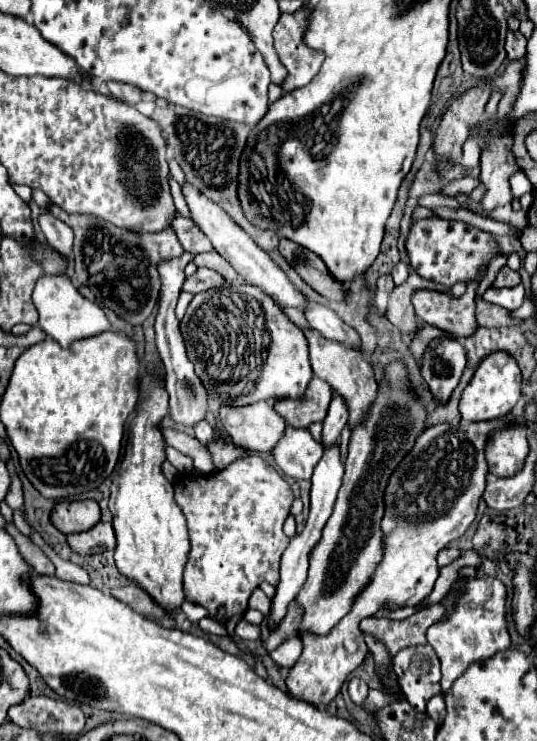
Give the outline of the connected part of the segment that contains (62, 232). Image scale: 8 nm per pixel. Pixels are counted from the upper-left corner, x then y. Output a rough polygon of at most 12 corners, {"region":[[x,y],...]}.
{"region":[[51,213],[39,217],[49,247],[69,259],[73,231]]}

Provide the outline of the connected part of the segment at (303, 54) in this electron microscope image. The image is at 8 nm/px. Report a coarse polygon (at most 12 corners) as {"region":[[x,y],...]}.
{"region":[[311,9],[281,13],[275,51],[289,71],[283,93],[307,85],[323,63],[303,33]]}

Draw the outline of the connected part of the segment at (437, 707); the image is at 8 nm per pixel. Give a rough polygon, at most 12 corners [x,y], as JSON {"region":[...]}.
{"region":[[443,695],[429,699],[427,713],[441,725],[445,717]]}

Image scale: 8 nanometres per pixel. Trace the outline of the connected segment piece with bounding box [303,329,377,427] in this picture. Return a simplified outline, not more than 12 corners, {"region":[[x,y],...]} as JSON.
{"region":[[315,329],[313,373],[349,405],[355,427],[377,395],[361,349],[329,341]]}

